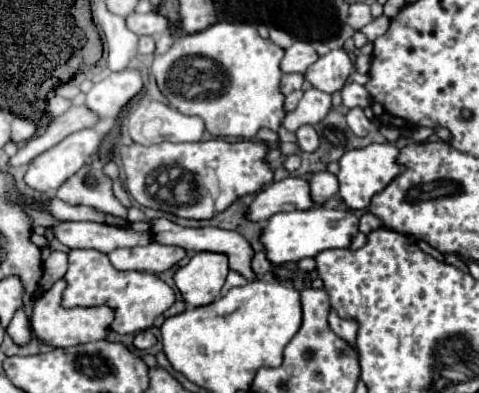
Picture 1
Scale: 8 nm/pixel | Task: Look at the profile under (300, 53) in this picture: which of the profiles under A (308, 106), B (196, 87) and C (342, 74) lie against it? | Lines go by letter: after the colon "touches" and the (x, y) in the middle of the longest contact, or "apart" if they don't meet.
A: apart
B: touches (280, 63)
C: touches (311, 64)

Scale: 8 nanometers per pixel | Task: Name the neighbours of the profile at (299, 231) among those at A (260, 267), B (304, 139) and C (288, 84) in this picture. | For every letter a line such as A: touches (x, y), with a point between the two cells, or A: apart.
A: touches (268, 258)
B: apart
C: apart

